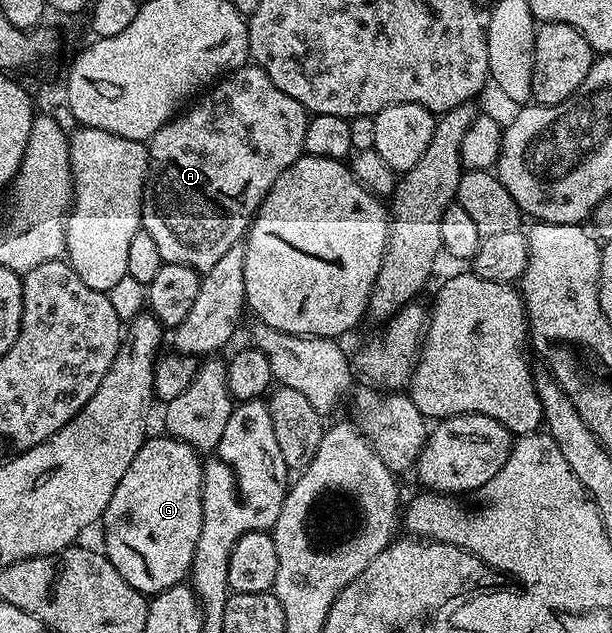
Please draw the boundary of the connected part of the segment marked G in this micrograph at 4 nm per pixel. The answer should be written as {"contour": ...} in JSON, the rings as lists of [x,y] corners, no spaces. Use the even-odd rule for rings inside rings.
{"contour":[[[162,437],[144,441],[101,519],[101,526],[107,529],[102,546],[107,559],[130,586],[148,596],[178,586],[190,575],[203,519],[204,463],[200,451],[176,438]]]}

